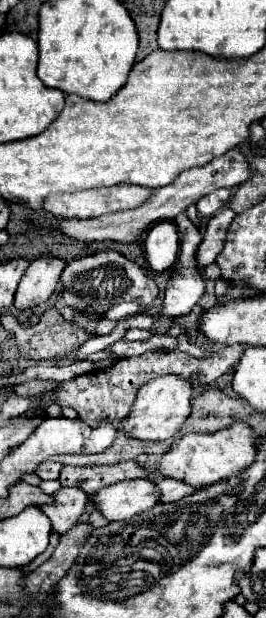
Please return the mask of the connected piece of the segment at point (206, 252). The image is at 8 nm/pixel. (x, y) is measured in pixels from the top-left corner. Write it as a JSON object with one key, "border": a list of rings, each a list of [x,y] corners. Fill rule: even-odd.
{"border":[[[225,208],[223,212],[217,212],[215,216],[209,218],[203,240],[199,244],[199,252],[195,254],[195,264],[199,270],[207,268],[209,264],[215,262],[217,254],[223,248],[223,240],[225,240],[225,230],[231,224],[231,220],[235,218],[235,212],[231,208]]]}

